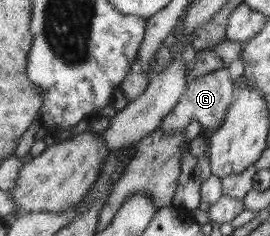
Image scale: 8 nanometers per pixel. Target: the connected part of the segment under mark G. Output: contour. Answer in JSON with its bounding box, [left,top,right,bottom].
[159,67,234,134]

